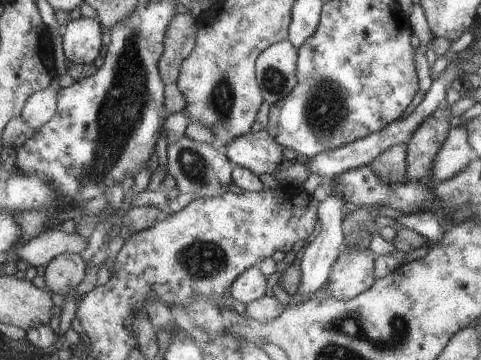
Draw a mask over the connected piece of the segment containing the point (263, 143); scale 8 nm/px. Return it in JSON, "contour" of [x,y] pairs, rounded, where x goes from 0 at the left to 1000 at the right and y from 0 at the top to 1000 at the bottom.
{"contour":[[[551,356],[547,364],[524,364],[491,386],[474,406],[470,422],[493,461],[518,467],[549,489],[570,483],[574,472],[599,456],[590,439],[590,411],[559,358]]]}

